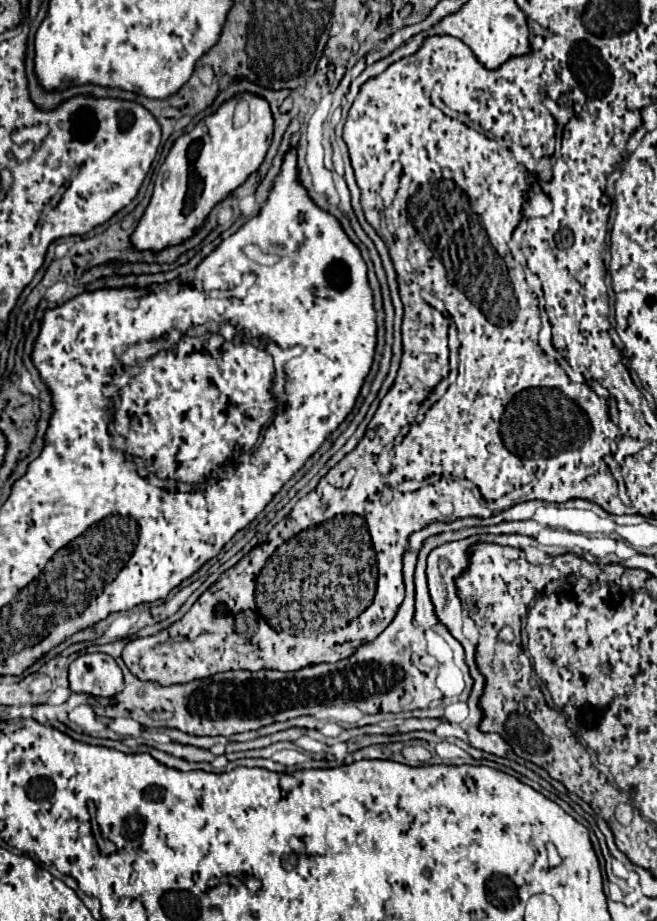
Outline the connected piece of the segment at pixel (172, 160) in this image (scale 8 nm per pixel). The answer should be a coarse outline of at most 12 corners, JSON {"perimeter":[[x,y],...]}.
{"perimeter":[[245,94],[179,136],[133,250],[159,252],[199,232],[215,204],[263,162],[269,104]]}

